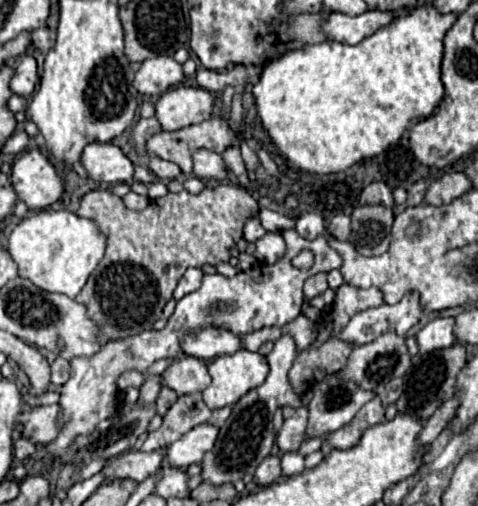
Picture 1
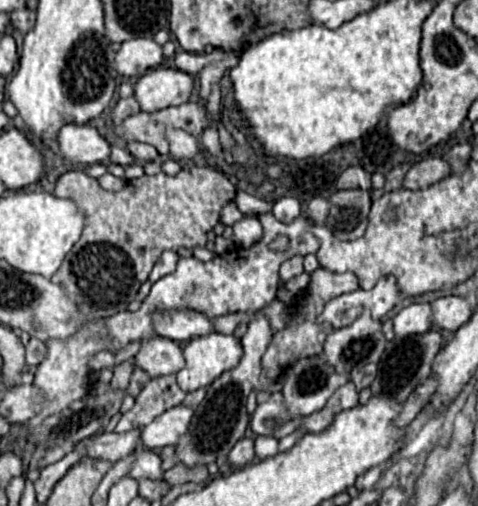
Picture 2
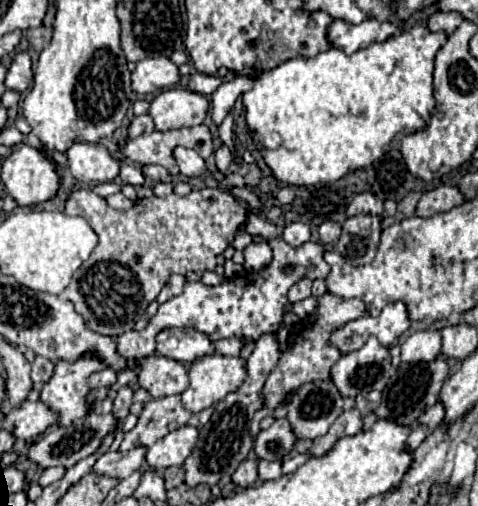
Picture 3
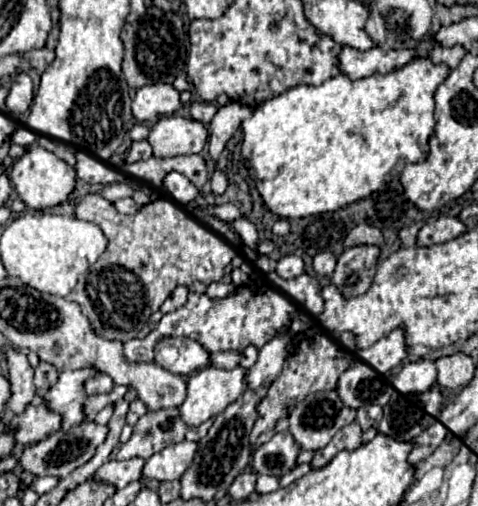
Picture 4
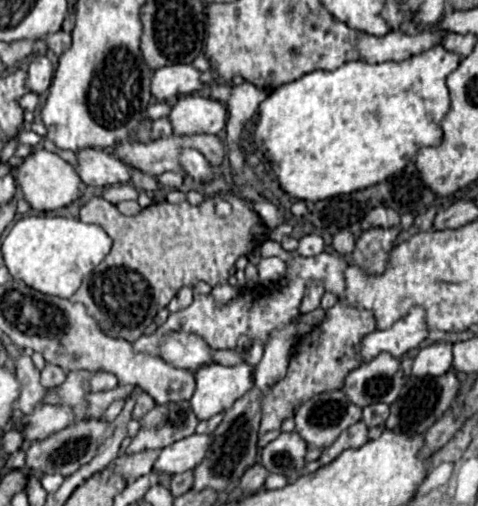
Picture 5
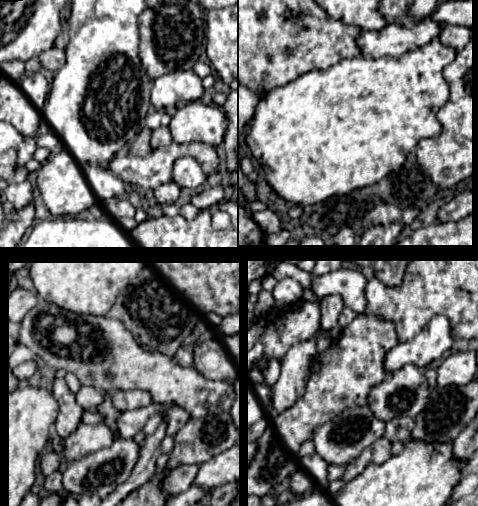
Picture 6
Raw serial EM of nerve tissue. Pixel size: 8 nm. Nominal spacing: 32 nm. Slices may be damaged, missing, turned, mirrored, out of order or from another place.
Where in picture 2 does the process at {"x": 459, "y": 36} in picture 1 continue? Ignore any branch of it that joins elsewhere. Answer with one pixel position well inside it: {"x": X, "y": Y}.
{"x": 455, "y": 73}

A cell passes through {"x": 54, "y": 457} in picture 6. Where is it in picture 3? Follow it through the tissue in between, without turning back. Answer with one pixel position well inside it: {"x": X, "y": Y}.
{"x": 4, "y": 441}

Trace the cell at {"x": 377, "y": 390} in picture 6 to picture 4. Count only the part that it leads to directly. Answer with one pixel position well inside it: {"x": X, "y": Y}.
{"x": 373, "y": 382}

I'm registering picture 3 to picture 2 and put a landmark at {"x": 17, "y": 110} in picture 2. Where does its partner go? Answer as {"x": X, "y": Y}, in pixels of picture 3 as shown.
{"x": 30, "y": 127}

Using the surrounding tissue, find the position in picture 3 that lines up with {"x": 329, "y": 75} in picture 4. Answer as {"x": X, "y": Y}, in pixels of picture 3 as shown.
{"x": 325, "y": 47}

